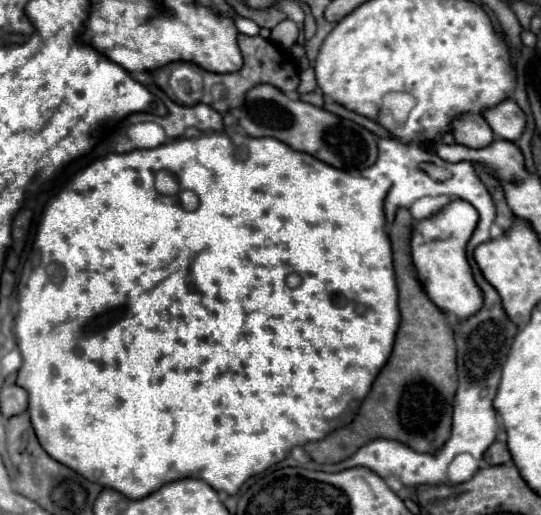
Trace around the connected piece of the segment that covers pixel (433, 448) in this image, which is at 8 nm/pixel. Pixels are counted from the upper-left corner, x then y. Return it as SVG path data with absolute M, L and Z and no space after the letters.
M406 208L396 212L388 236L394 250L394 272L398 284L398 308L400 326L390 360L380 370L370 394L362 402L358 414L348 426L334 430L324 442L304 444L306 454L314 462L342 462L374 438L394 438L416 452L438 452L450 438L452 426L452 402L458 384L456 376L456 344L454 332L446 314L426 296L422 284L416 278L416 270L410 258L410 232L412 216Z

